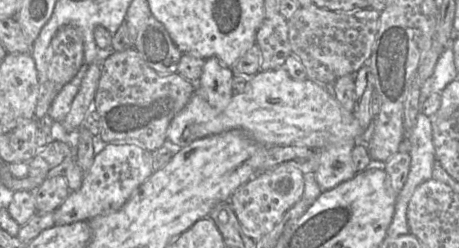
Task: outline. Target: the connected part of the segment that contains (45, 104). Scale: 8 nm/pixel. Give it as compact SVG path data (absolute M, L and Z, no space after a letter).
M71 25L61 27L46 51L47 69L38 75L36 119L48 114L55 97L74 78L83 62L84 41L79 29Z

